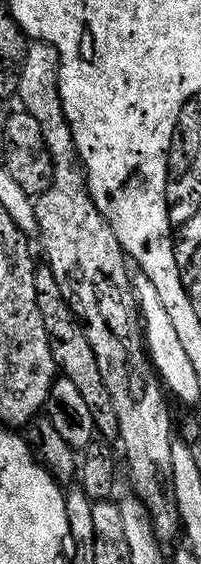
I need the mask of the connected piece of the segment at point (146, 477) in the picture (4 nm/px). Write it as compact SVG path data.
M29 43L24 53L24 65L16 87L16 96L18 101L20 100L19 107L38 122L39 129L42 130L42 142L49 151L50 162L53 166L49 188L36 196L34 200L38 237L40 236L44 254L48 258L46 266L54 274L54 282L58 282L58 290L62 290L62 298L66 298L70 310L80 319L86 334L86 342L90 342L94 350L94 358L98 358L98 370L102 370L106 390L110 390L110 402L114 402L114 414L118 414L118 436L119 439L124 439L124 460L128 463L131 491L145 504L157 539L160 542L166 542L182 528L179 511L176 509L176 500L172 495L169 477L166 475L171 470L170 448L174 439L174 420L172 424L168 404L164 401L165 389L144 347L140 310L130 283L130 268L126 263L126 253L121 248L114 230L110 230L106 218L102 218L98 206L94 206L94 198L90 198L88 193L84 167L76 153L74 138L70 134L70 126L62 110L60 91L56 81L57 67L56 51L51 44Z

